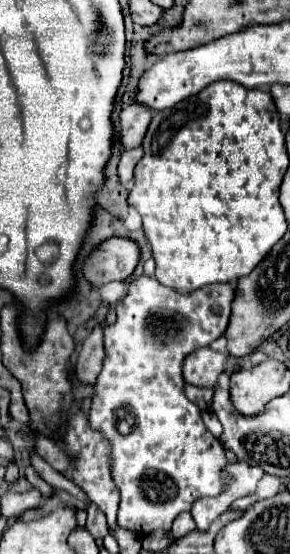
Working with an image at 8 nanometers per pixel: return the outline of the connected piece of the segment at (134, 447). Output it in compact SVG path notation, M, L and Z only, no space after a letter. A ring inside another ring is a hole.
M141 275L129 285L127 297L117 305L117 321L103 327L107 357L103 371L95 383L91 405L91 427L111 443L111 477L121 491L117 525L137 535L149 535L157 529L171 529L173 519L181 511L189 511L193 501L201 497L217 497L225 491L225 451L201 419L201 409L185 397L185 381L181 375L183 361L199 347L225 333L231 313L233 287L229 283L205 285L187 295L161 285L157 279Z

